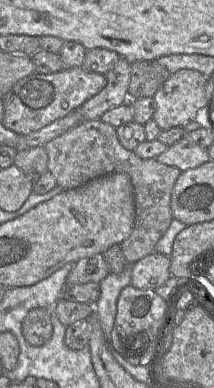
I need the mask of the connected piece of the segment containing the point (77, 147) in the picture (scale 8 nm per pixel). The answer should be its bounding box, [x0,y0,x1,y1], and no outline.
[44,119,181,263]

